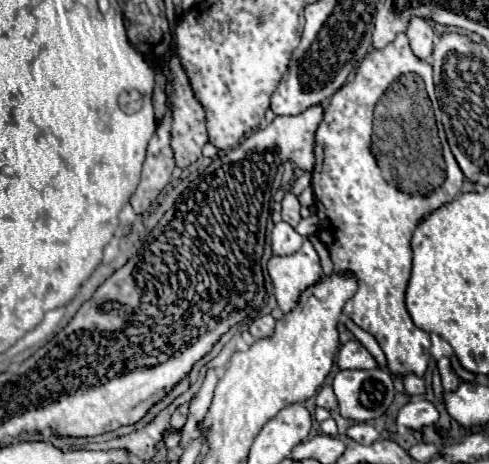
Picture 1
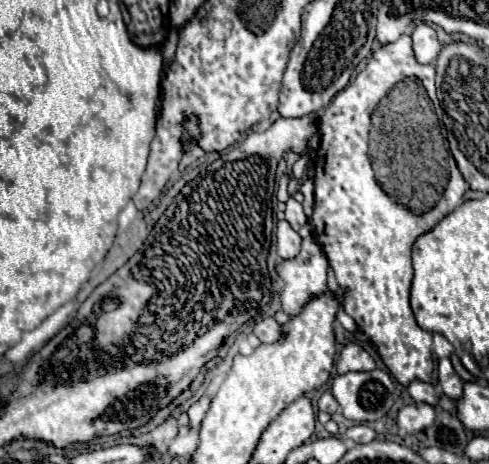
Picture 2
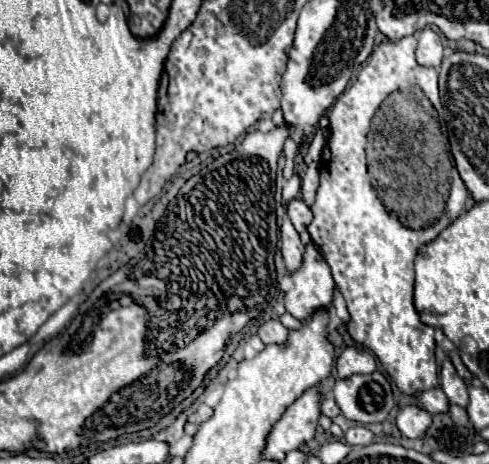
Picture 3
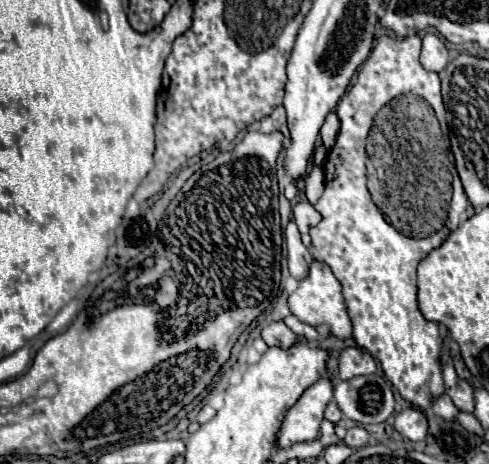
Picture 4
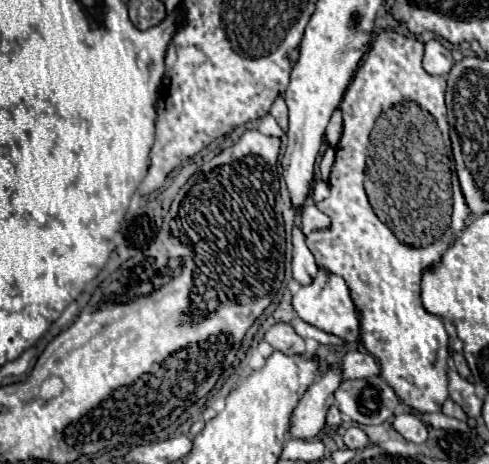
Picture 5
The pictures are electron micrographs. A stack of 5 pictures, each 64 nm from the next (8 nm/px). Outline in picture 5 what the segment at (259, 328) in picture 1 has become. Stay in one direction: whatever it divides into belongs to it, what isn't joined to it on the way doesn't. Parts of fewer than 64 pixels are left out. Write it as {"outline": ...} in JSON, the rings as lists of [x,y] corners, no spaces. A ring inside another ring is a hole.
{"outline":[[[280,322],[280,324],[274,324],[274,326],[266,332],[266,342],[268,342],[274,350],[284,352],[284,354],[288,354],[288,356],[304,354],[304,352],[306,352],[304,338],[300,338],[290,324],[282,324],[282,322]]]}

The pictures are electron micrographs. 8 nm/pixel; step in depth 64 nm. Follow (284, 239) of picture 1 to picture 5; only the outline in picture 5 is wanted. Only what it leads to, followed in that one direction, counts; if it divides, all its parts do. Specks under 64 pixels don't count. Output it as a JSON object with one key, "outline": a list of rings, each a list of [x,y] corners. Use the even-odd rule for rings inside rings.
{"outline":[[[294,226],[294,258],[292,258],[292,272],[294,272],[294,280],[304,284],[312,284],[312,276],[316,276],[316,260],[312,256],[312,252],[308,250],[306,242],[304,242],[304,234]]]}

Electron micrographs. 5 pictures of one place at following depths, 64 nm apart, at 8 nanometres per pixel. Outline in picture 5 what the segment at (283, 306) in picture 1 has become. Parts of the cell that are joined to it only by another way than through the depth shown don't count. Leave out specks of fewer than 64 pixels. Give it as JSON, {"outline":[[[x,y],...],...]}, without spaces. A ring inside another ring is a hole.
{"outline":[[[320,268],[312,284],[302,286],[300,292],[294,296],[292,304],[298,316],[308,324],[324,332],[336,334],[346,342],[360,342],[360,312],[356,312],[356,304],[352,304],[352,294],[348,292],[348,284],[344,284],[344,278],[328,274]]]}

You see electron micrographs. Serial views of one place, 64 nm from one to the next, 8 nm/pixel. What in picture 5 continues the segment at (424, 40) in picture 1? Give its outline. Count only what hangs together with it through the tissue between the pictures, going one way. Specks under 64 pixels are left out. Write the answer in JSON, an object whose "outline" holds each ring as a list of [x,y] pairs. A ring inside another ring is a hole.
{"outline":[[[438,40],[426,42],[426,52],[424,52],[424,70],[432,76],[444,76],[452,70],[454,56],[452,52],[440,44]]]}

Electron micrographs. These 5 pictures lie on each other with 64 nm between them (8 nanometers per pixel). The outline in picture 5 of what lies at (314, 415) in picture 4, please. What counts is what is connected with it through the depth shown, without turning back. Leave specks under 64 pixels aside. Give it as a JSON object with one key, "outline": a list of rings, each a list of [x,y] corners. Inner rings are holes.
{"outline":[[[332,364],[320,378],[320,382],[314,382],[302,400],[298,402],[292,422],[290,422],[290,434],[294,438],[314,438],[318,436],[326,426],[326,414],[328,408],[334,404],[334,392],[342,382],[342,368],[340,364]]]}

